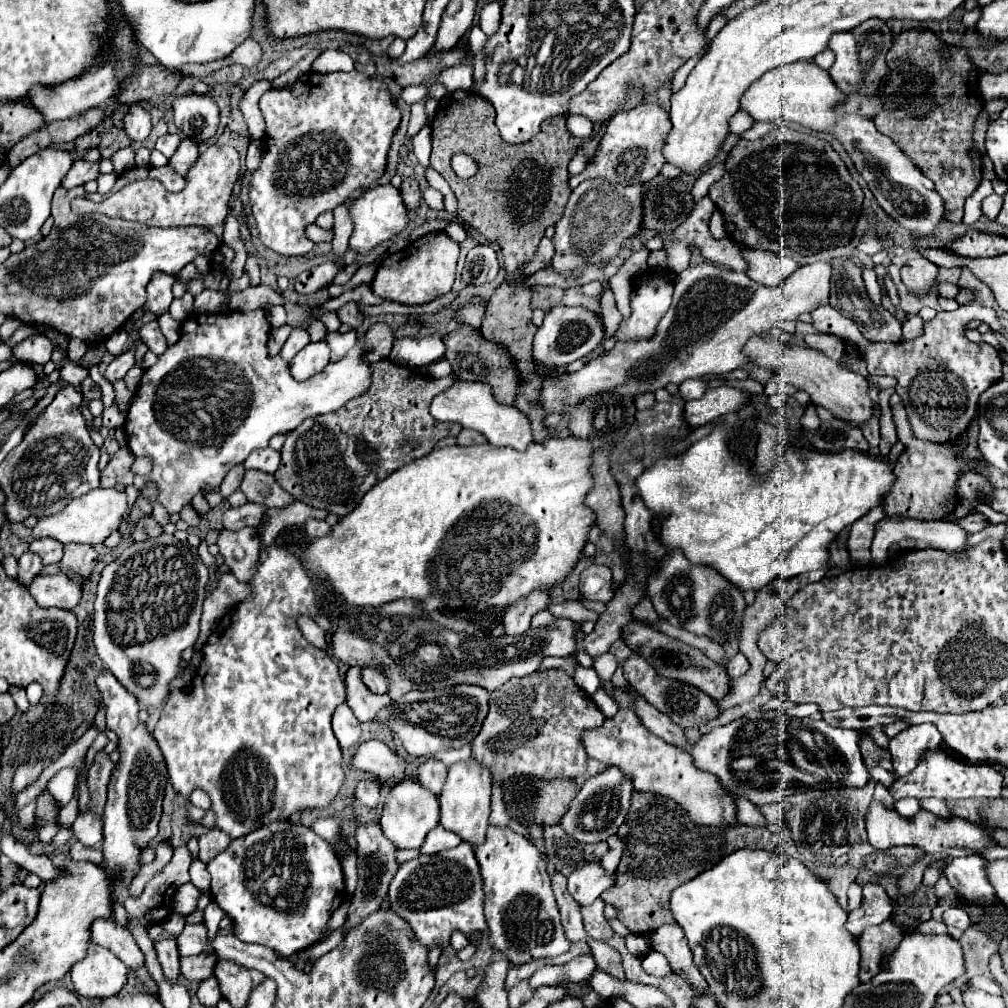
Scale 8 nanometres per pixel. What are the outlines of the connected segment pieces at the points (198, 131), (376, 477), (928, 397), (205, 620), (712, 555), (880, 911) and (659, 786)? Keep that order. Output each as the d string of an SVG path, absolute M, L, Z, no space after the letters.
M178 96L174 100L174 124L184 136L206 142L218 132L220 110L210 96Z
M380 360L374 364L374 378L370 384L368 394L362 398L350 400L342 410L322 414L318 418L308 418L298 426L298 430L292 430L286 434L286 442L282 446L282 462L276 470L276 482L294 494L300 502L312 506L312 508L324 508L326 512L332 512L336 516L350 514L362 496L376 486L382 478L390 476L394 470L402 468L404 464L426 456L434 444L446 436L458 436L462 426L458 424L444 424L432 418L430 404L432 398L446 392L456 382L454 376L446 378L430 378L420 372L412 372L406 366L394 364L392 360Z
M972 300L966 306L960 306L954 312L938 312L934 320L924 324L924 334L908 342L866 342L858 326L844 318L830 304L820 304L812 312L812 326L822 334L836 334L844 340L850 340L858 346L862 358L868 364L870 374L886 374L898 380L896 392L902 396L908 420L912 424L914 436L928 442L948 444L960 440L960 436L970 428L972 420L978 414L978 394L986 386L1002 378L1002 360L996 348L990 344L974 344L960 334L968 320L981 320L994 331L1000 330L1000 320L992 308L982 306Z
M222 574L219 579L218 588L204 600L204 614L200 622L200 638L196 642L196 650L202 650L204 642L208 640L210 632L218 624L218 620L240 600L246 599L252 593L250 585L238 582L231 574Z
M716 426L712 430L710 436L698 440L696 444L692 444L682 456L678 458L670 458L670 460L658 460L652 468L648 468L638 480L638 492L644 500L644 504L656 512L656 514L668 514L668 518L662 522L662 532L660 532L660 540L668 546L668 548L682 548L686 558L694 564L708 564L708 566L716 566L716 570L720 574L724 574L730 582L736 582L736 586L740 586L742 590L760 590L762 586L766 586L766 582L772 582L778 576L796 576L796 574L806 574L810 570L826 570L828 568L828 544L838 536L838 532L846 526L852 526L860 516L864 516L870 508L880 506L882 504L882 496L890 490L890 486L894 484L894 474L890 470L890 466L886 462L874 460L862 452L856 450L846 450L840 454L820 454L814 450L804 450L804 448L788 448L784 444L778 446L778 452L784 454L782 462L772 470L772 474L766 480L756 480L750 474L750 466L746 466L742 460L732 458L728 446L726 446L726 428L724 426Z
M866 884L862 906L848 914L846 928L854 938L858 938L866 926L882 924L884 918L888 918L890 914L892 914L892 906L888 898L884 898L884 888L880 884Z
M622 688L614 692L618 714L608 718L598 730L588 730L584 734L584 746L590 758L598 758L600 762L618 766L622 772L630 774L634 788L638 792L654 792L666 796L680 804L694 824L700 826L736 826L740 824L736 818L736 802L734 798L722 790L718 778L698 770L690 762L690 752L672 744L666 744L662 738L650 734L640 718L632 710L632 696Z

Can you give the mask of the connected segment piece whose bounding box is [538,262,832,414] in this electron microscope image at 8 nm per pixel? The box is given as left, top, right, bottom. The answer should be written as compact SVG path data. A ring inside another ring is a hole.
M712 262L690 266L676 276L672 306L660 320L658 330L652 338L638 340L638 342L616 342L616 346L610 352L604 352L602 356L590 360L578 372L564 374L564 378L546 376L538 392L538 402L546 408L546 414L564 414L566 406L578 406L580 402L588 400L590 394L610 392L626 398L638 398L640 394L646 392L654 394L656 390L664 388L670 382L682 384L688 378L728 374L734 368L742 368L750 364L750 358L742 350L752 336L770 334L770 330L776 328L780 322L796 320L800 314L812 312L818 306L818 302L828 302L830 272L832 266L828 262L814 262L796 270L780 288L766 288L766 286L758 286L758 282L750 280L744 272L734 272L730 268L726 270Z

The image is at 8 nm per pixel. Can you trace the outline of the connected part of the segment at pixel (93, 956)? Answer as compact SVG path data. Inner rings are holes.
M90 944L88 954L72 970L74 990L84 998L116 996L128 980L128 968L110 950Z

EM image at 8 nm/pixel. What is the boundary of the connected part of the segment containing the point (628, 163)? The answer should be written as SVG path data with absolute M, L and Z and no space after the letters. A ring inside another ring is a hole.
M638 104L628 112L618 112L604 128L596 156L590 160L586 170L578 176L570 176L570 188L574 190L588 178L606 178L616 184L642 184L654 178L654 174L658 174L666 162L662 156L662 146L670 130L672 122L658 104Z

